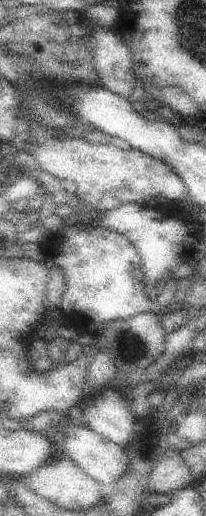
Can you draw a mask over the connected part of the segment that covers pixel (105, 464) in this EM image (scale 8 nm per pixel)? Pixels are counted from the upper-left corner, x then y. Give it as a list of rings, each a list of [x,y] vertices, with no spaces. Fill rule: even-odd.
[[[69,419],[65,420],[61,429],[64,431],[65,438],[60,448],[83,472],[94,478],[96,482],[113,487],[116,482],[122,480],[122,474],[128,472],[130,460],[126,456],[126,450],[118,444],[110,442],[108,438],[97,434],[87,425],[74,426]]]

